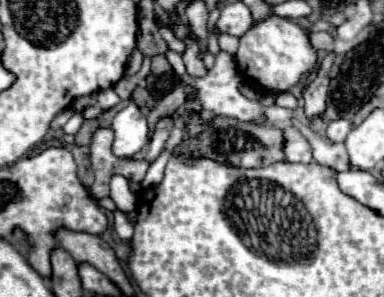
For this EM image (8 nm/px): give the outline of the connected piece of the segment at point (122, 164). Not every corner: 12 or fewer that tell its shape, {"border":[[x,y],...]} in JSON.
{"border":[[98,129],[90,145],[92,197],[109,196],[114,175],[140,183],[148,161],[116,157],[114,133]]}

